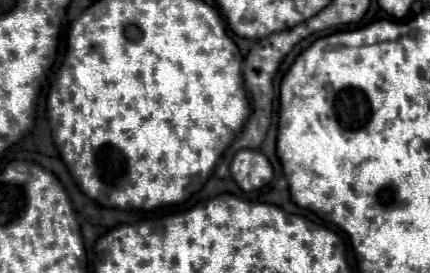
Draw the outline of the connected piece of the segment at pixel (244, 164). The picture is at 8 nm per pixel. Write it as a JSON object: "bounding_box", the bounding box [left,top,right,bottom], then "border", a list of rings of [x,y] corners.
{"bounding_box":[230,149,274,191],"border":[[[240,149],[230,165],[234,181],[244,189],[244,191],[254,191],[264,185],[268,185],[274,177],[272,165],[266,159],[264,153],[254,151],[254,149]]]}

